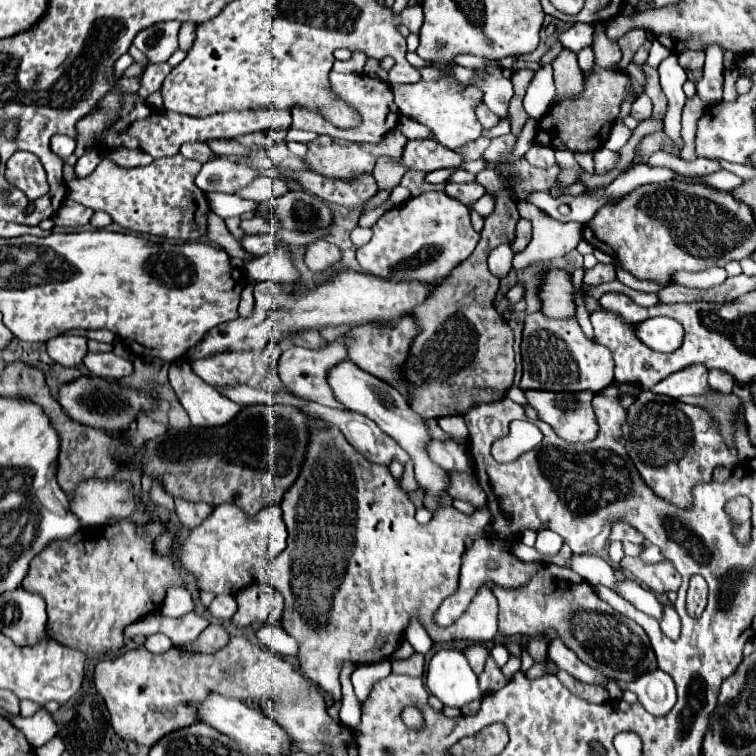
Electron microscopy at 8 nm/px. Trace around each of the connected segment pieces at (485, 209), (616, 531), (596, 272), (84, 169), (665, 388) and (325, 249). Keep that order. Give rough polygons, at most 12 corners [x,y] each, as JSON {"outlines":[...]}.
{"outlines":[[[484,194],[472,208],[486,218],[494,208],[490,194]],[[616,522],[610,542],[642,544],[644,536],[628,522]],[[596,264],[584,274],[584,284],[598,286],[616,280],[612,264]],[[88,150],[74,166],[76,176],[92,174],[102,154]],[[688,366],[654,384],[670,398],[710,392],[708,370]],[[318,240],[306,246],[304,262],[312,272],[340,262],[338,246]]]}

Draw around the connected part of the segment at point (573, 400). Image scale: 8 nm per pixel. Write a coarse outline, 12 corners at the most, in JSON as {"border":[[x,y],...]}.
{"border":[[528,390],[528,404],[566,442],[598,434],[592,390]]}

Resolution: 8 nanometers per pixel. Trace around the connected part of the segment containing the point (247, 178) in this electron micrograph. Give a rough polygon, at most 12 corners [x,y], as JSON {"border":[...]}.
{"border":[[230,160],[200,168],[194,182],[204,192],[234,194],[254,168]]}

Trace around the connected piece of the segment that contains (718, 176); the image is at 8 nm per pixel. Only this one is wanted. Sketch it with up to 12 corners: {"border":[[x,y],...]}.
{"border":[[718,170],[706,182],[720,190],[732,190],[744,180],[732,172]]}

